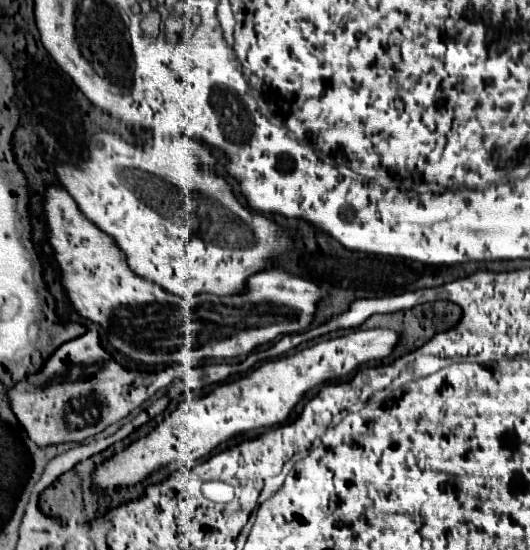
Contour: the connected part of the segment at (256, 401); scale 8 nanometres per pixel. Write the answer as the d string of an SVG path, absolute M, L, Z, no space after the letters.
M358 329L344 337L322 341L298 353L266 361L252 373L230 383L218 385L200 399L180 403L180 407L172 411L162 423L158 423L152 433L132 441L120 453L112 455L108 461L98 465L94 473L88 477L86 487L90 491L134 487L154 471L174 461L178 461L182 469L190 471L194 467L194 461L206 457L220 443L232 439L234 435L284 423L292 409L298 405L298 401L312 387L330 379L346 377L356 367L368 361L382 361L390 357L398 341L400 335L392 329Z

